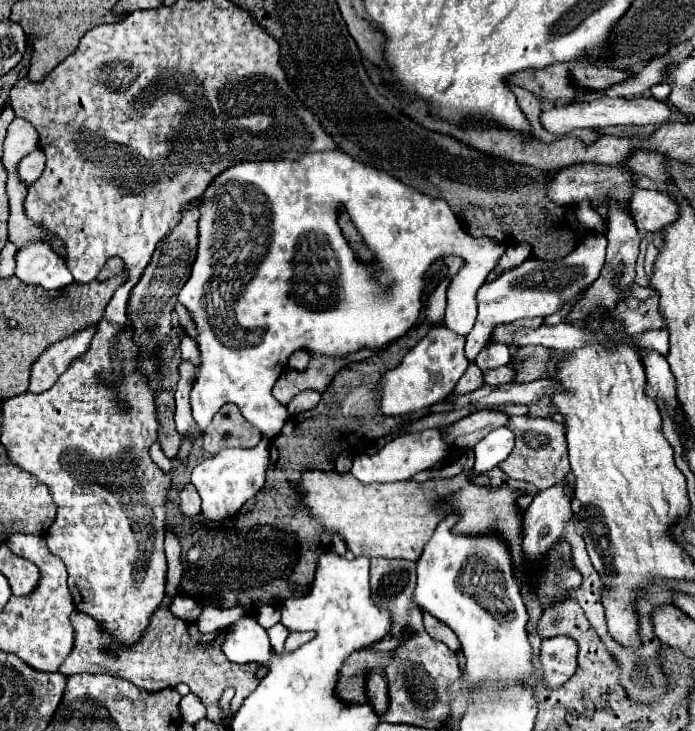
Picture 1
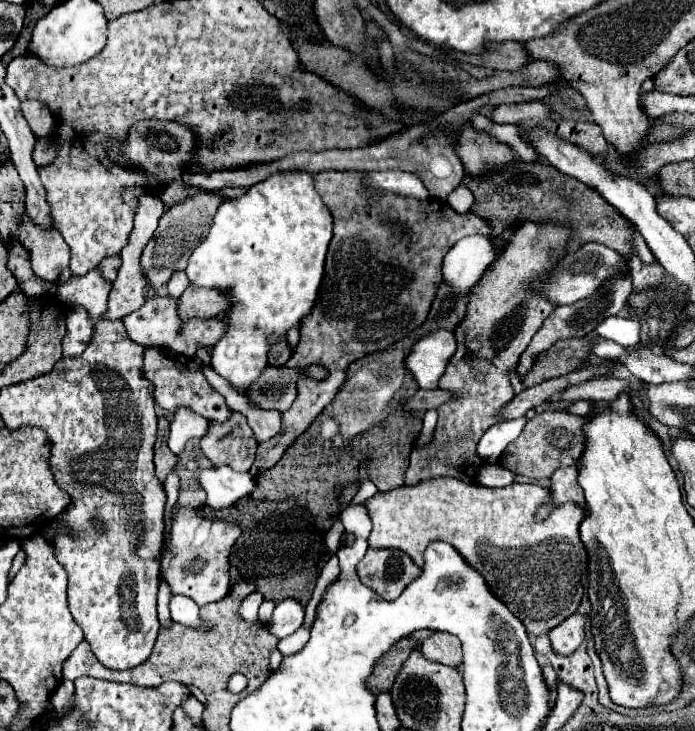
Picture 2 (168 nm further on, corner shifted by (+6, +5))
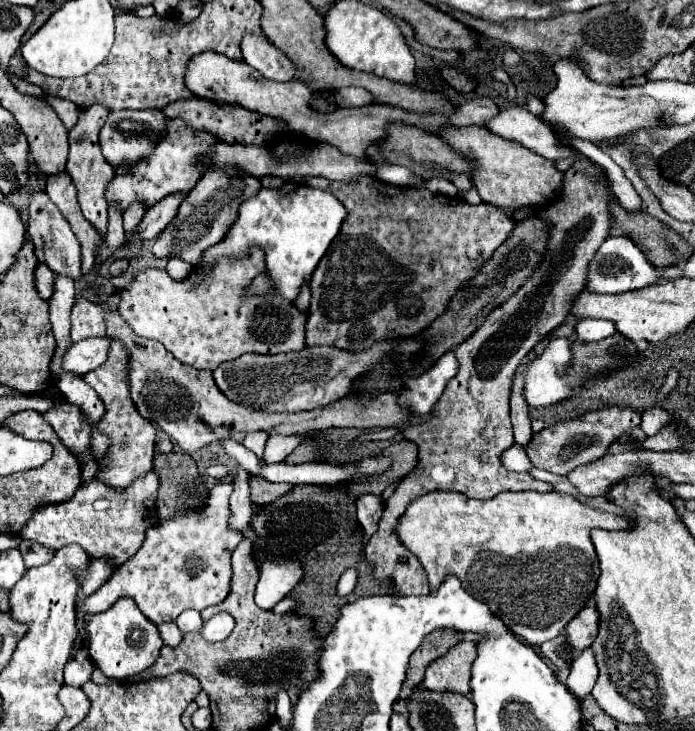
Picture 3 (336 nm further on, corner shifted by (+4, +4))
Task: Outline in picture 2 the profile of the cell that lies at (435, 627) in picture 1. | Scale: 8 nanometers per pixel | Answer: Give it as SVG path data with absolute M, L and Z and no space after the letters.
M435 632L431 638L423 640L421 654L431 662L439 662L439 664L445 664L451 668L459 668L459 664L463 662L459 638L447 634L447 632Z

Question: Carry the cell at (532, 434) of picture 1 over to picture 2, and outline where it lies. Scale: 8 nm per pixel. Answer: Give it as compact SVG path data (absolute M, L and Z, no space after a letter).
M559 410L537 414L533 420L525 424L521 436L507 446L507 450L499 458L499 464L519 476L527 476L533 480L549 478L557 468L563 466L573 466L573 464L577 466L577 460L585 450L585 438L583 438L585 418L587 416L575 416Z

